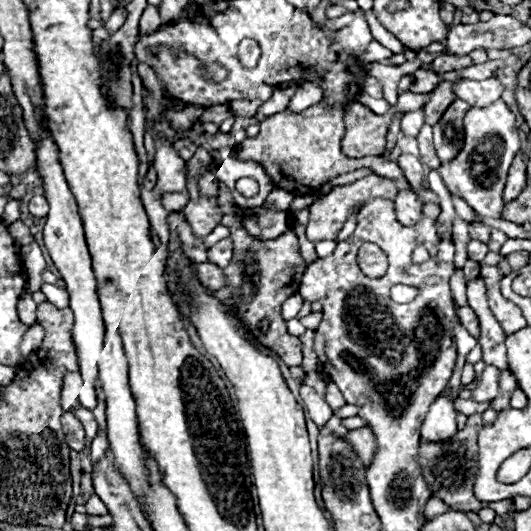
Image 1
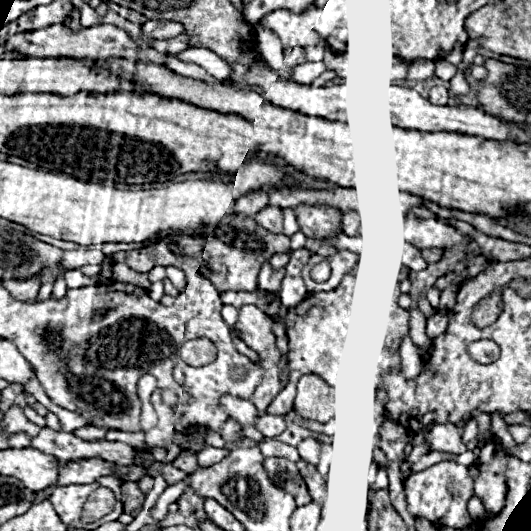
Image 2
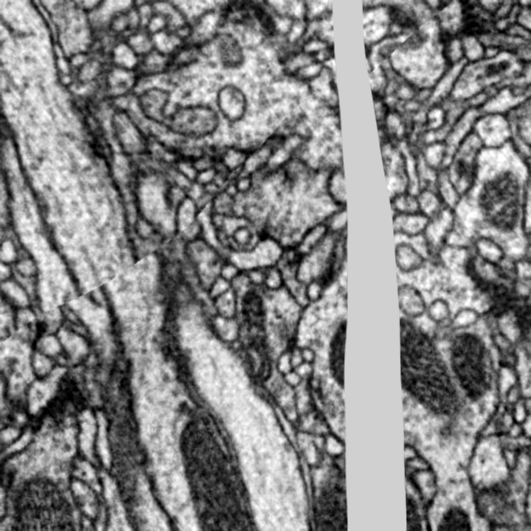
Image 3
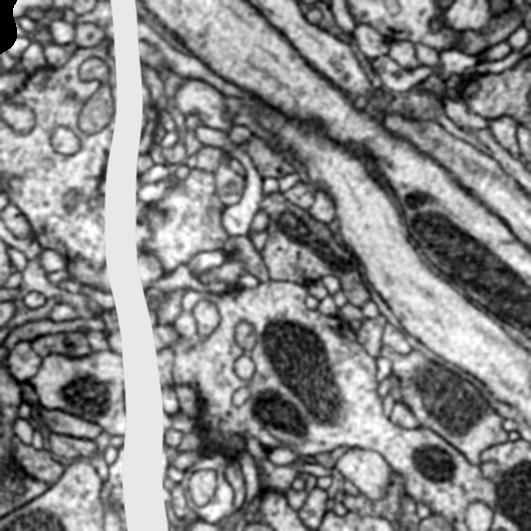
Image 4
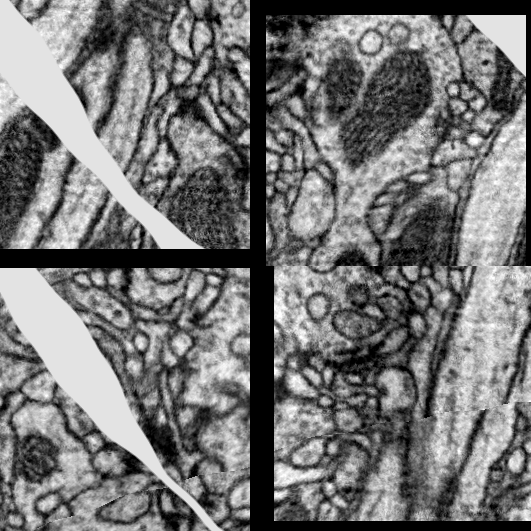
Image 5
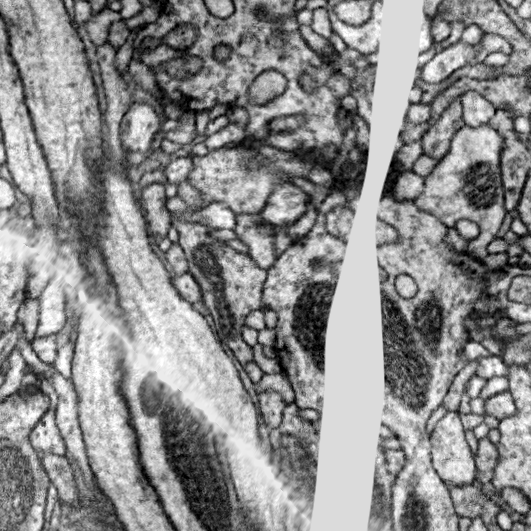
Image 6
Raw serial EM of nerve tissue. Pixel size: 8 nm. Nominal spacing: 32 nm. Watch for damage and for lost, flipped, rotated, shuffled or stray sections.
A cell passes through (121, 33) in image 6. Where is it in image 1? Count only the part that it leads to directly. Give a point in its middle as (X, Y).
(150, 23)

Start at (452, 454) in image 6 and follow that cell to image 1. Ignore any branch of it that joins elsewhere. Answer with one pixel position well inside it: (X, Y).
(440, 424)

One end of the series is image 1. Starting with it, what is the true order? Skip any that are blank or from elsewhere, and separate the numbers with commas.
1, 2, 3, 4, 5, 6

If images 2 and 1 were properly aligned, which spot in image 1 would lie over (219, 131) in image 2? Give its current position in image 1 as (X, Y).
(141, 336)

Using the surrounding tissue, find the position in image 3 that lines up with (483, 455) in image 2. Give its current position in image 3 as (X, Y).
(320, 48)

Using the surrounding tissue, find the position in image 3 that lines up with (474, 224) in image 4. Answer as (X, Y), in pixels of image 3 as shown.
(176, 477)

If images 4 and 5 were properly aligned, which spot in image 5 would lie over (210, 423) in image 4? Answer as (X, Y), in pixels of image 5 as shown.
(308, 25)

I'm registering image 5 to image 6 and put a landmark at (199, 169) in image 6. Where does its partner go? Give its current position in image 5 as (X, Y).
(323, 421)

